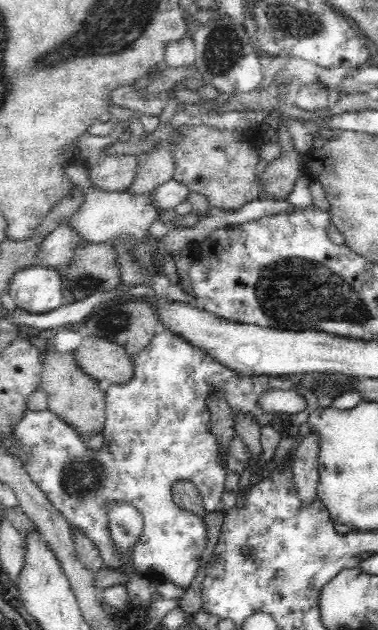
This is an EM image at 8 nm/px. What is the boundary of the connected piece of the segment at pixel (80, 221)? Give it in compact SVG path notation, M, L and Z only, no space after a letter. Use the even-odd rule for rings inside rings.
M77 164L69 166L68 178L74 187L83 192L83 204L75 214L68 217L70 228L91 244L109 243L121 235L127 235L135 241L145 242L145 233L149 226L157 219L159 210L151 203L151 194L131 194L127 192L105 192L89 183L88 166Z

